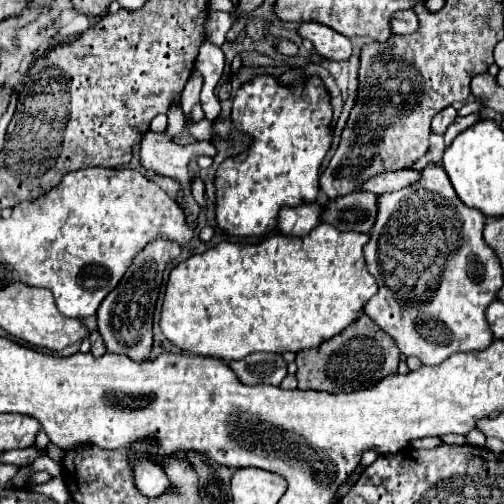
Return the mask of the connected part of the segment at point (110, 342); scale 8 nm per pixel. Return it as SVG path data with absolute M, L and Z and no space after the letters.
M156 236L132 260L126 274L122 276L122 282L118 282L118 286L100 304L98 314L96 314L98 332L102 334L108 352L126 354L128 358L136 362L148 360L148 354L152 348L152 316L154 316L154 304L158 298L158 290L162 284L162 274L164 274L166 264L178 258L180 252L182 252L182 246L168 240L166 236Z

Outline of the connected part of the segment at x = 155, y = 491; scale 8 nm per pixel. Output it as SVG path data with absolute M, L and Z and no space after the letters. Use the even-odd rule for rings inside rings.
M136 450L136 456L132 456L130 460L134 464L136 484L142 494L154 498L154 496L160 496L162 492L166 492L166 488L170 488L170 480L166 480L166 474L162 472L162 468L158 464L152 464L146 458L142 458L142 450Z

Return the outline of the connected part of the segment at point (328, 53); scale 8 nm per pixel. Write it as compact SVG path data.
M304 22L300 24L298 28L298 34L300 38L304 40L310 40L316 48L316 52L326 58L326 60L348 60L352 56L352 42L334 32L332 28L324 26L324 24L318 24L318 22Z

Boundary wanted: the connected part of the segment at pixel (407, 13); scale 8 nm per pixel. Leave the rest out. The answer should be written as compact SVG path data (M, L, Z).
M402 10L394 16L392 32L394 34L414 34L418 30L418 16L414 10Z

